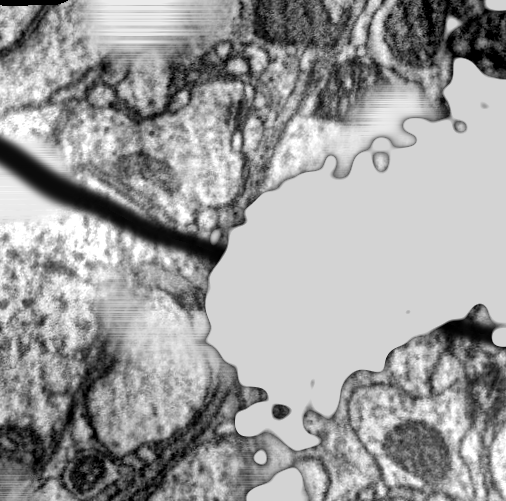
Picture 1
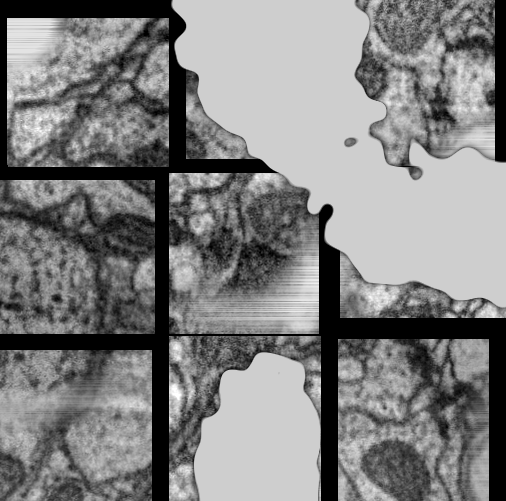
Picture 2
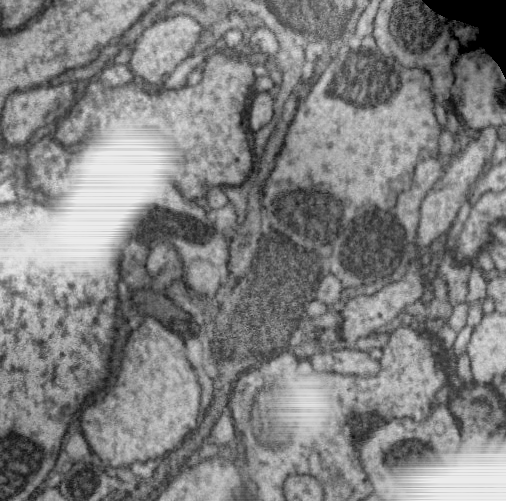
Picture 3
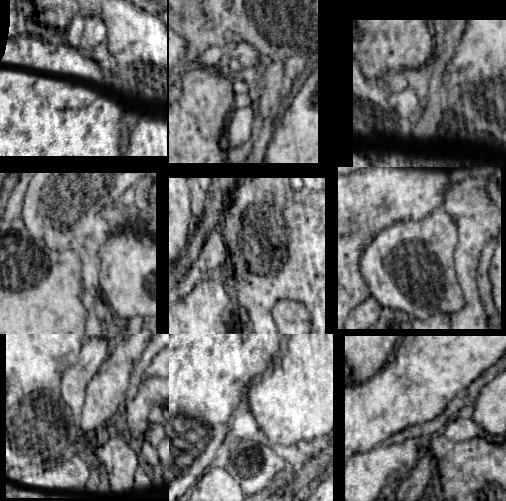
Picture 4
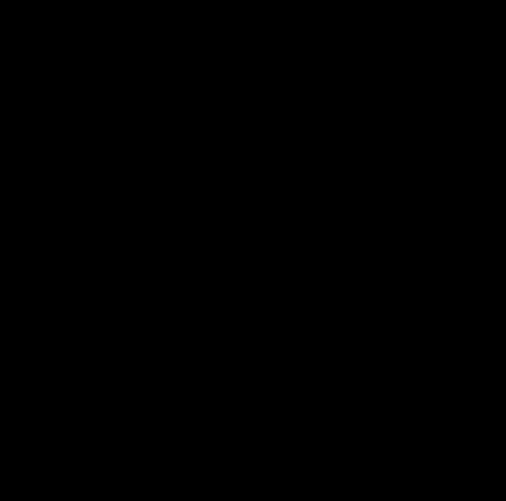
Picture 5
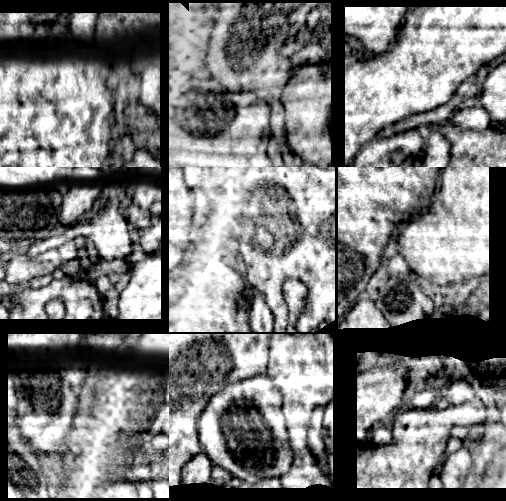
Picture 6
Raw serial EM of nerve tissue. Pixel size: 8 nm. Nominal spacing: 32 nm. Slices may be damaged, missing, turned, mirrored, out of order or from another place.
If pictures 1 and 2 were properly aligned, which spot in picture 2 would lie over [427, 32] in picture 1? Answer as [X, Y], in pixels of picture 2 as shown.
[419, 21]

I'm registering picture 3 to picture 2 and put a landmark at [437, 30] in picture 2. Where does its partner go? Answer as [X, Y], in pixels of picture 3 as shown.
[449, 31]

